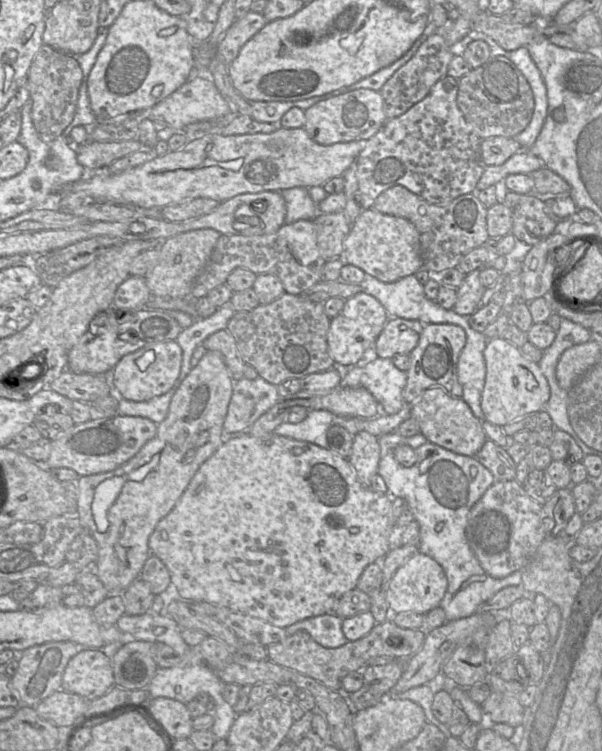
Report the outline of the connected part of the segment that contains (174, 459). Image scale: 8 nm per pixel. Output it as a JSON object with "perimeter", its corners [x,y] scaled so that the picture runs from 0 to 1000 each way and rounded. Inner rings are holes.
{"perimeter":[[[344,466],[331,483],[319,490],[284,531],[276,557],[261,566],[261,577],[216,613],[181,628],[133,634],[126,642],[130,667],[126,687],[141,707],[159,719],[164,730],[163,743],[153,758],[171,776],[181,791],[203,790],[224,771],[251,739],[248,715],[267,691],[282,683],[306,656],[331,622],[349,610],[370,591],[367,579],[385,529],[389,507],[370,474],[360,467]],[[176,638],[204,638],[203,651],[179,679],[181,703],[176,708],[161,707],[153,683],[153,668],[159,648]]]}

